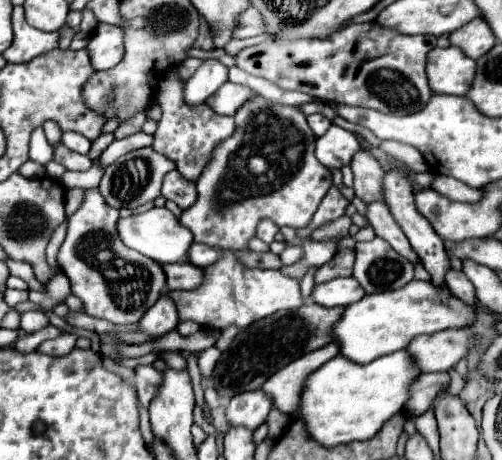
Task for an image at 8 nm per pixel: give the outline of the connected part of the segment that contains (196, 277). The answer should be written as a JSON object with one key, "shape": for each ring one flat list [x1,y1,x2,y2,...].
{"shape":[[190,262,186,264,166,264,162,266,166,274,168,290,194,290,204,282,204,268]]}

